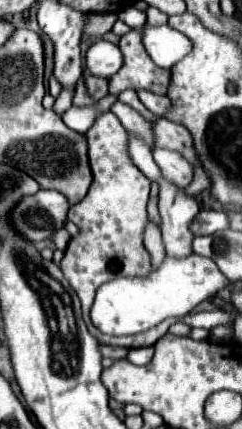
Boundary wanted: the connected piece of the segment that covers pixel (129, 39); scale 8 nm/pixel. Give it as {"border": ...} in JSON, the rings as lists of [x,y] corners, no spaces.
{"border":[[[132,29],[128,35],[120,37],[118,43],[124,63],[108,79],[110,93],[118,95],[124,89],[148,89],[156,95],[166,95],[170,71],[158,67],[146,49],[142,47],[142,29]]]}

